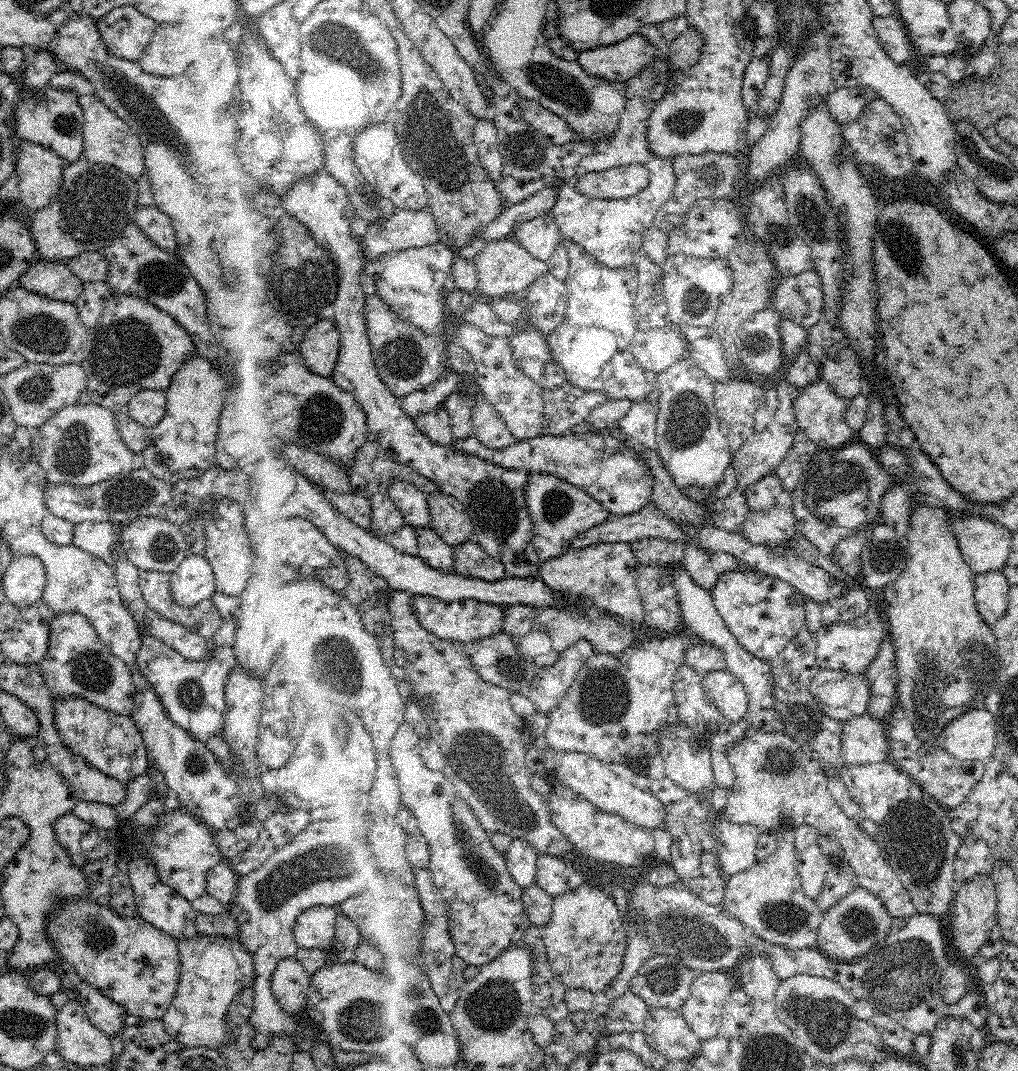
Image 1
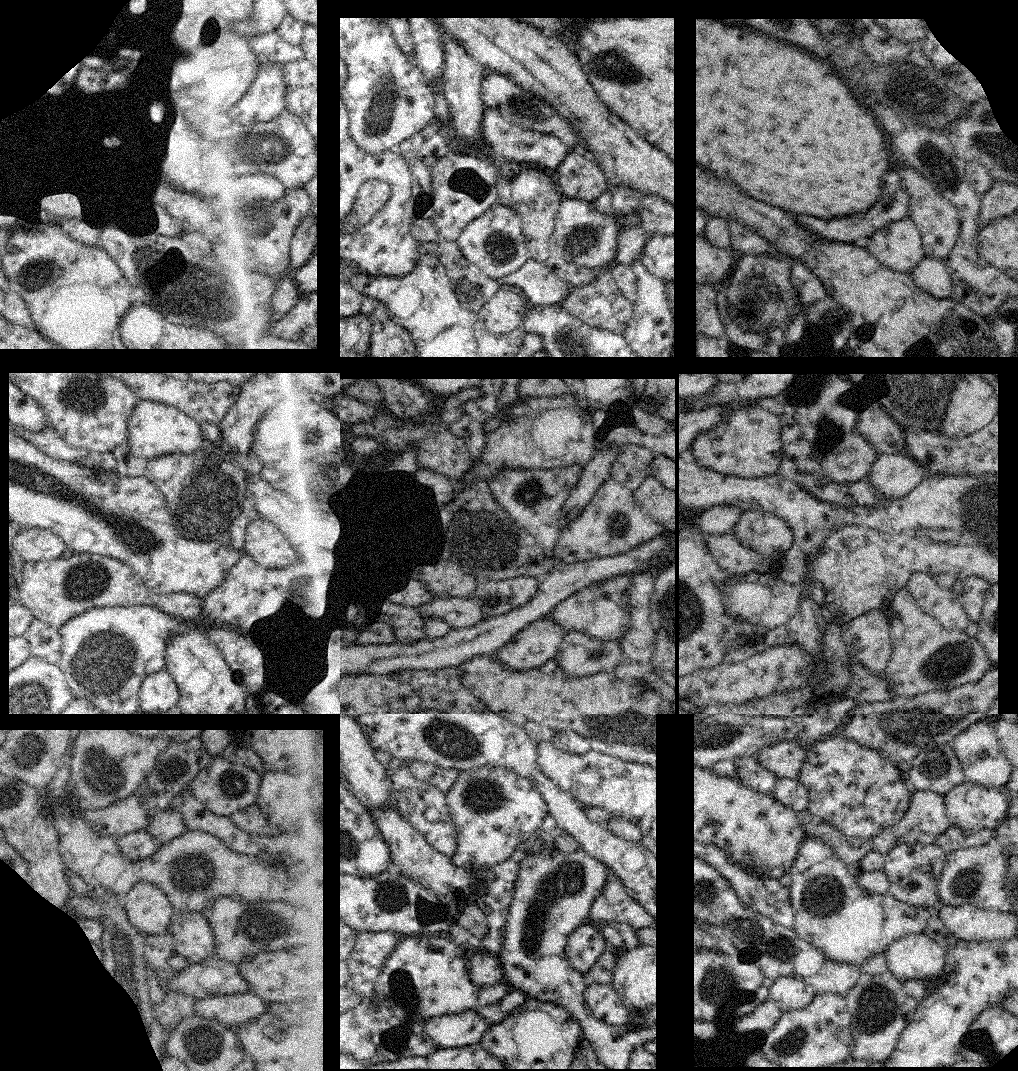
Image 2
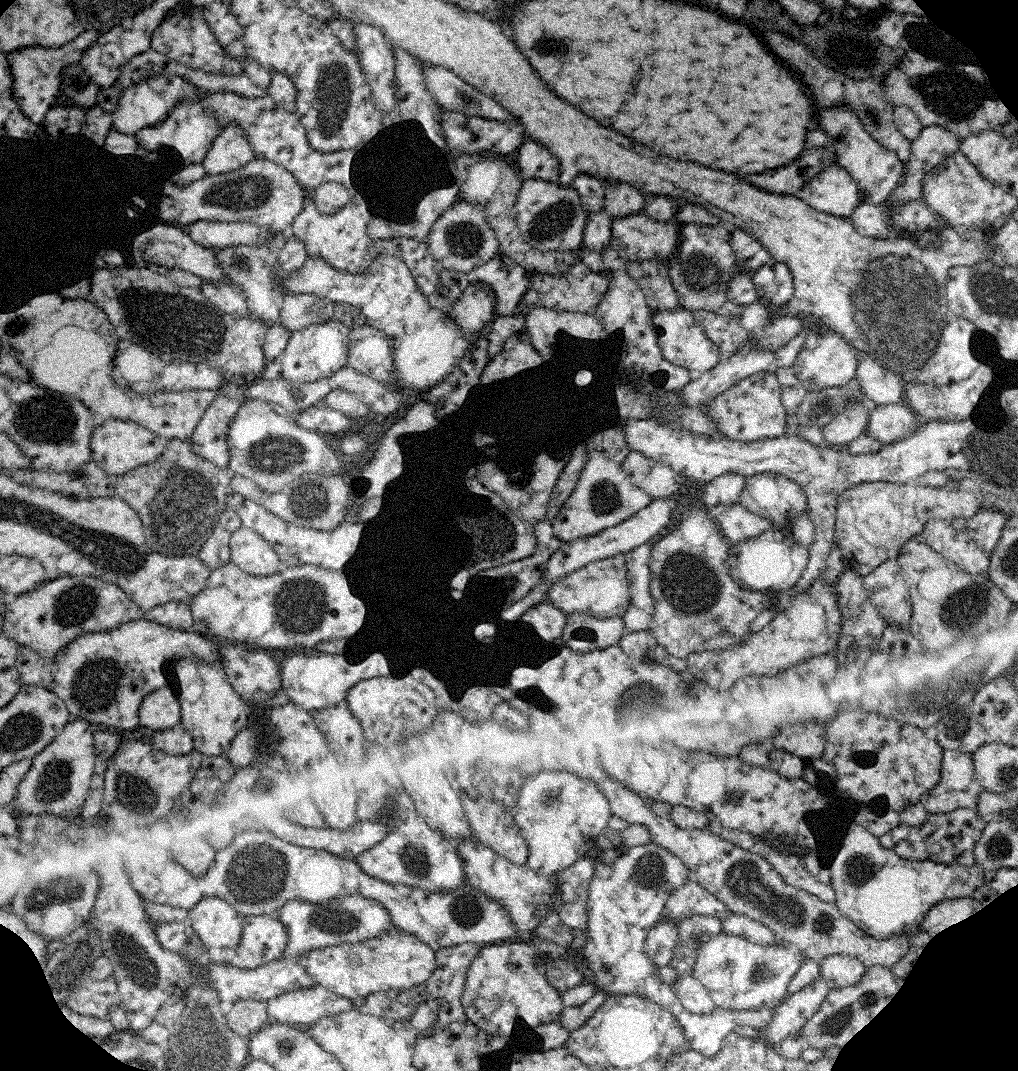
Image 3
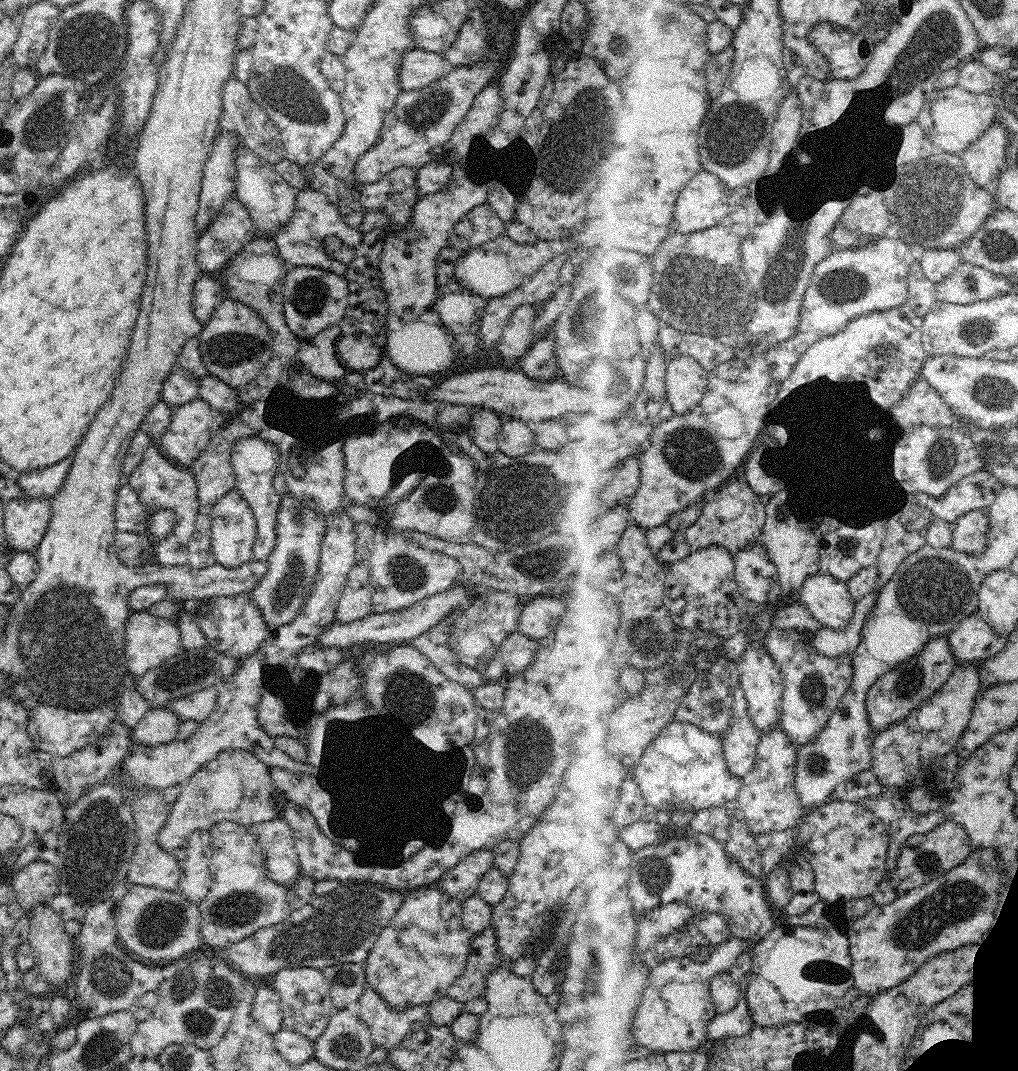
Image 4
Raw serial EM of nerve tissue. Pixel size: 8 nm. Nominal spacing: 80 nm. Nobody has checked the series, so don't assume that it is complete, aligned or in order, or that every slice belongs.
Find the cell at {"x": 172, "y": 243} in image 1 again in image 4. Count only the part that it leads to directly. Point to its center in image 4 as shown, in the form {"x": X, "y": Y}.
{"x": 867, "y": 214}

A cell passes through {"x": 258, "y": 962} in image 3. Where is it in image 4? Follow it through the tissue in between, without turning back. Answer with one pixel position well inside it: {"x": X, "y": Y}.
{"x": 973, "y": 640}

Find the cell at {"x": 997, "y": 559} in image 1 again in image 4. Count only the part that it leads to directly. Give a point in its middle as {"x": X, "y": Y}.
{"x": 24, "y": 521}

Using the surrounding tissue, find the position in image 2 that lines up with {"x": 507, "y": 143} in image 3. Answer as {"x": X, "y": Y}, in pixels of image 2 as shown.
{"x": 555, "y": 154}

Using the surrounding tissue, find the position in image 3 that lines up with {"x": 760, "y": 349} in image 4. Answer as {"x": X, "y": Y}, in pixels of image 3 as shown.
{"x": 183, "y": 586}

